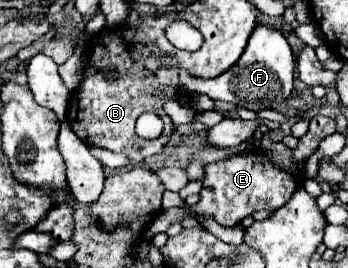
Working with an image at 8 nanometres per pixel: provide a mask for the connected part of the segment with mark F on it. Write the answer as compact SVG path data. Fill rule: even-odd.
M262 19L250 39L248 45L238 59L236 65L232 65L226 73L210 79L210 81L196 81L184 71L180 71L180 83L188 91L198 91L202 95L208 95L214 101L232 103L236 107L260 111L260 109L278 109L292 93L294 89L294 55L286 41L286 35L280 27L270 23L268 19Z

